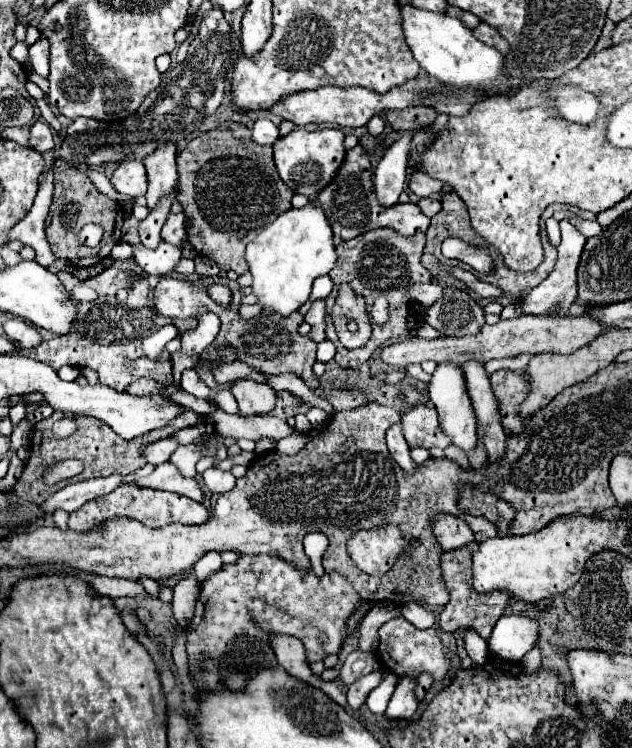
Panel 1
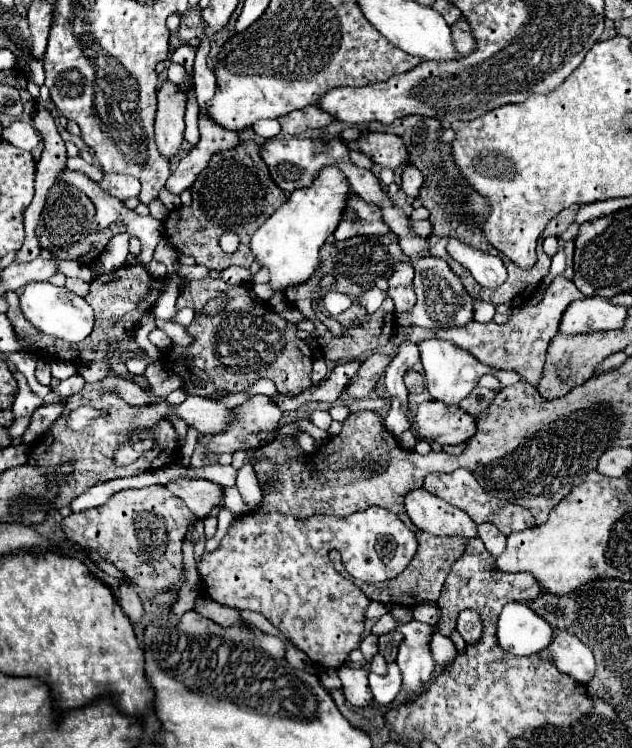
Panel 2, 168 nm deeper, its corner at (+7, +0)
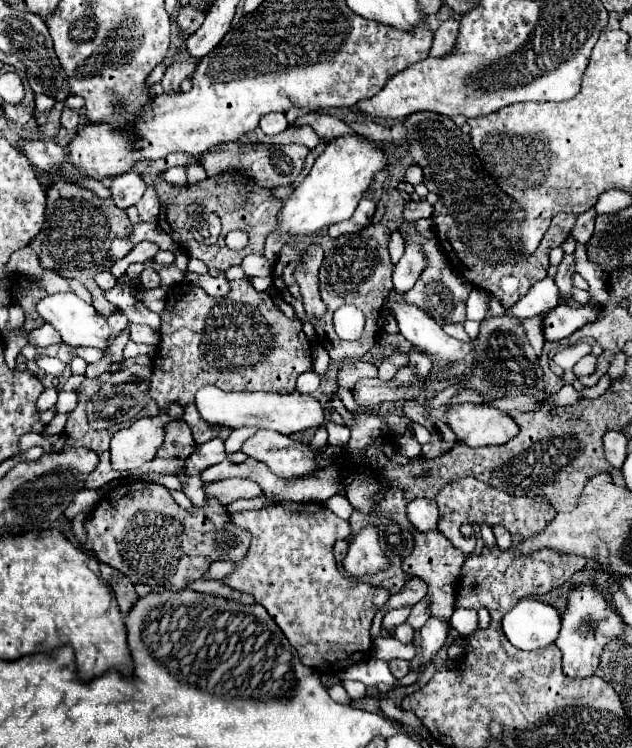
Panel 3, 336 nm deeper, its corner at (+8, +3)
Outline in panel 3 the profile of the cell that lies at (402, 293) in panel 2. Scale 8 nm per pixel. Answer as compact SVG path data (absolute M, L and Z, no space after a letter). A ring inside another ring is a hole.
M405 243L405 255L399 259L393 271L393 289L397 293L407 293L413 289L417 277L425 269L425 255L415 243Z

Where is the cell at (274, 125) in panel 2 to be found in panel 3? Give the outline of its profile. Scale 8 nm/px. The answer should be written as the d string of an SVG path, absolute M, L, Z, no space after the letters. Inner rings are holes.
M269 113L269 115L263 115L263 117L261 117L259 127L261 127L261 131L263 131L265 135L277 135L277 133L285 131L289 125L287 125L283 113Z

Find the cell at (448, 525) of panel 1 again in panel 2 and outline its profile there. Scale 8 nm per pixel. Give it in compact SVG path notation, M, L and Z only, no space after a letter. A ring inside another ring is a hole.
M424 488L414 490L406 496L406 512L422 532L436 536L478 536L478 526L466 512L446 504L444 500L438 500L436 496L430 496L430 492Z

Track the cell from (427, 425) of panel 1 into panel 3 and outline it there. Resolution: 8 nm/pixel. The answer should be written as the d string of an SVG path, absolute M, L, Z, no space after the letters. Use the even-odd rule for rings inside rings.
M449 405L443 415L457 439L469 447L503 445L519 433L515 421L505 411L489 405Z

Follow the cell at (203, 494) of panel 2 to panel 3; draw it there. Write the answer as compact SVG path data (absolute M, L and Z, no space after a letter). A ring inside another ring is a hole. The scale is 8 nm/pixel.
M223 479L203 485L207 497L215 497L221 505L229 505L237 499L253 499L261 495L261 487L249 479Z

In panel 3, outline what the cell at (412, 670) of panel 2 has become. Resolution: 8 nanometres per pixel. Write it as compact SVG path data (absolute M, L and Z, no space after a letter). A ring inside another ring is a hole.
M431 617L421 629L419 629L419 643L417 643L417 661L419 665L429 663L437 651L443 647L445 639L447 639L447 631L449 631L449 621L441 621Z

